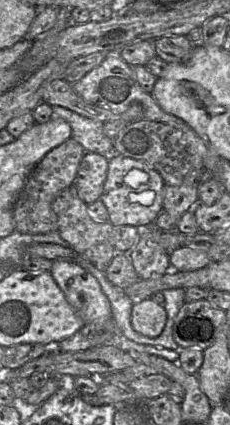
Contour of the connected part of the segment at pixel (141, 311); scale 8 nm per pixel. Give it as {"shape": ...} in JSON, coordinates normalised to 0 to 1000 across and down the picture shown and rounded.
{"shape":[[[657,701],[596,708],[574,725],[570,758],[578,772],[639,793],[691,791],[722,762],[726,736],[709,718]]]}

